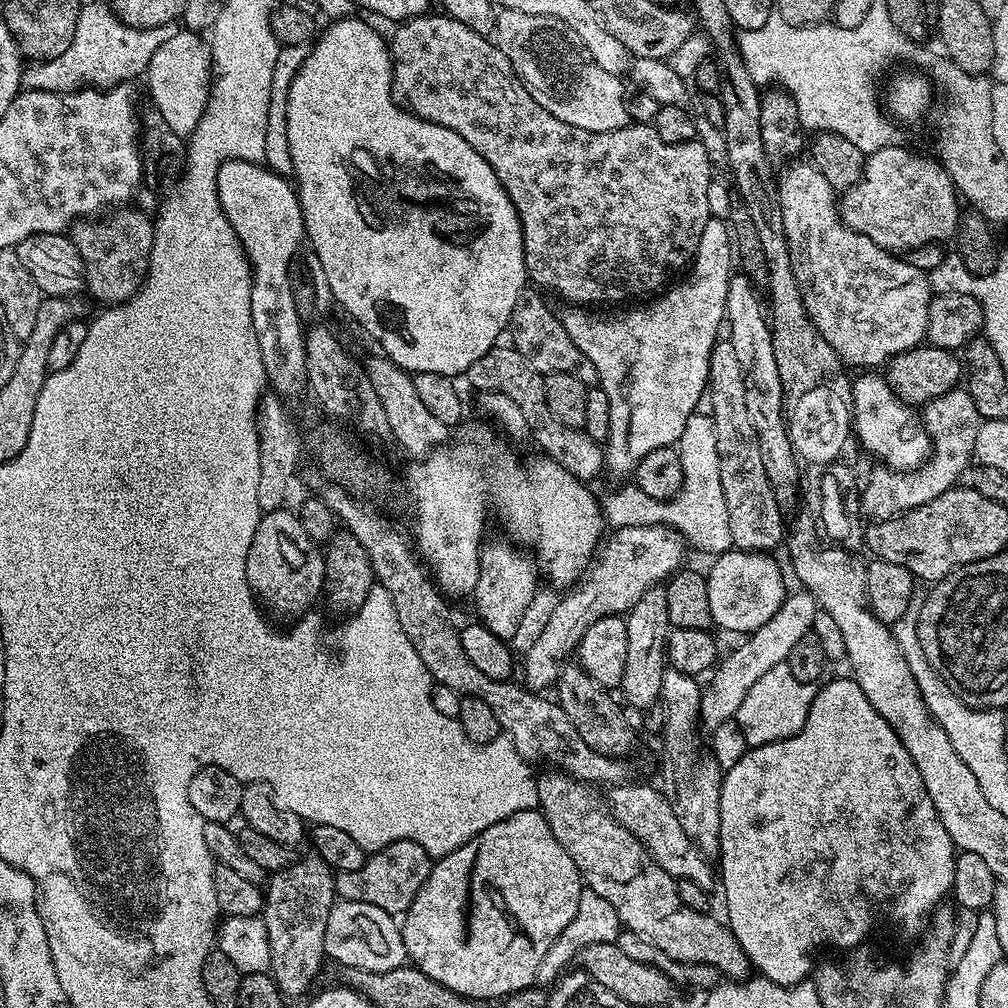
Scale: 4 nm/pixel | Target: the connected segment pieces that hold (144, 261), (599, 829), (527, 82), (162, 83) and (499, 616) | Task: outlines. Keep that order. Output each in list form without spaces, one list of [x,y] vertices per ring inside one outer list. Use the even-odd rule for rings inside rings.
[[[124,206],[103,218],[84,218],[70,229],[72,244],[84,263],[86,292],[101,300],[104,306],[125,304],[136,295],[148,275],[156,225],[151,215],[148,217],[146,213],[135,212],[134,209]]]
[[[548,771],[550,772],[539,773],[536,776],[538,808],[543,812],[554,838],[558,838],[562,850],[566,850],[566,854],[574,858],[574,866],[578,866],[581,881],[586,885],[587,891],[598,894],[603,900],[610,902],[610,906],[618,914],[621,925],[627,931],[646,938],[670,959],[678,961],[679,964],[709,964],[720,971],[721,977],[732,982],[745,979],[750,972],[748,955],[734,938],[727,923],[720,921],[719,924],[708,912],[690,910],[690,906],[686,906],[682,898],[678,898],[677,880],[666,874],[666,870],[662,870],[662,866],[654,862],[654,858],[644,849],[640,840],[634,838],[630,830],[626,830],[615,820],[602,796],[595,792],[597,789],[591,783],[577,780],[565,771]]]
[[[509,8],[497,11],[494,43],[506,54],[524,89],[554,118],[591,132],[626,128],[630,123],[623,79],[602,70],[554,16],[531,16]]]
[[[181,30],[173,39],[158,48],[146,71],[152,100],[160,112],[161,123],[170,126],[170,130],[181,138],[186,138],[197,128],[201,116],[208,104],[208,92],[211,88],[212,48],[211,43],[199,33]]]
[[[504,539],[505,541],[490,540],[480,545],[480,573],[474,593],[475,619],[484,624],[486,630],[490,630],[490,634],[508,642],[511,641],[511,636],[519,634],[520,627],[523,626],[524,619],[528,616],[528,607],[531,606],[532,599],[536,596],[538,565],[527,551],[513,546],[507,539]]]

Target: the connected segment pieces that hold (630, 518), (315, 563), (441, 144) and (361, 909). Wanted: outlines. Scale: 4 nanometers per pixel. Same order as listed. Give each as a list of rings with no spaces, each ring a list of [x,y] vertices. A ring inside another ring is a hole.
[[[695,412],[687,419],[676,443],[683,472],[683,484],[678,494],[668,501],[651,499],[648,494],[638,490],[635,483],[625,483],[628,485],[601,499],[601,512],[604,513],[605,523],[611,529],[663,524],[679,532],[691,547],[693,545],[696,549],[710,554],[709,556],[731,551],[732,539],[726,514],[726,498],[722,494],[714,424],[711,415],[702,413]]]
[[[287,507],[276,509],[273,512],[266,512],[261,515],[256,531],[250,542],[250,550],[246,554],[246,578],[252,587],[252,593],[257,601],[269,613],[277,612],[280,616],[292,616],[299,618],[313,607],[316,599],[321,599],[325,591],[324,582],[324,553],[321,545],[312,541],[310,533],[304,529],[304,524],[290,512]]]
[[[349,15],[344,19],[333,19],[328,25],[329,28],[324,33],[321,31],[315,37],[314,43],[311,45],[310,51],[306,59],[302,62],[302,66],[298,70],[298,74],[294,78],[294,82],[288,91],[288,101],[286,102],[286,142],[290,142],[290,158],[292,159],[292,176],[294,177],[294,187],[297,196],[300,198],[300,209],[302,210],[302,218],[304,219],[304,235],[307,243],[312,243],[312,252],[316,255],[316,260],[320,263],[320,268],[324,271],[324,280],[328,283],[328,288],[332,291],[332,296],[376,339],[376,344],[381,353],[392,360],[398,367],[404,369],[409,374],[419,372],[429,372],[440,376],[449,376],[451,378],[458,377],[461,374],[467,373],[470,366],[474,366],[474,362],[478,362],[478,358],[482,358],[482,354],[489,352],[491,348],[497,347],[500,335],[505,335],[506,329],[509,327],[512,311],[514,310],[514,302],[518,302],[518,294],[522,294],[522,290],[529,283],[528,271],[526,270],[526,262],[524,261],[524,243],[522,242],[522,226],[520,225],[520,216],[516,213],[516,208],[510,202],[510,198],[506,194],[506,190],[498,182],[498,178],[494,174],[494,170],[489,166],[484,158],[472,146],[470,142],[466,142],[466,138],[462,138],[460,134],[454,130],[450,130],[446,126],[438,126],[424,120],[420,116],[416,116],[413,112],[405,110],[394,99],[394,89],[392,87],[392,58],[390,55],[389,45],[367,24],[364,20],[355,20],[355,15]]]
[[[337,899],[326,918],[326,938],[324,939],[324,955],[329,961],[341,964],[344,970],[357,968],[363,972],[385,972],[405,967],[408,951],[400,933],[401,925],[397,917],[386,910],[378,910],[378,906],[370,906],[370,902],[350,902]]]

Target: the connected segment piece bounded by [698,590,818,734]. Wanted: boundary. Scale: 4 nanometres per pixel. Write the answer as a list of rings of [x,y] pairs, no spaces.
[[[799,591],[794,594],[789,593],[769,622],[749,633],[738,648],[719,661],[713,671],[715,674],[710,686],[705,685],[701,691],[700,715],[698,717],[701,731],[704,730],[706,734],[712,734],[723,723],[731,721],[736,716],[738,707],[742,706],[742,701],[746,698],[750,688],[754,686],[755,682],[758,682],[758,678],[762,678],[762,675],[772,670],[774,666],[785,663],[792,647],[806,634],[811,633],[818,605],[811,592]]]

